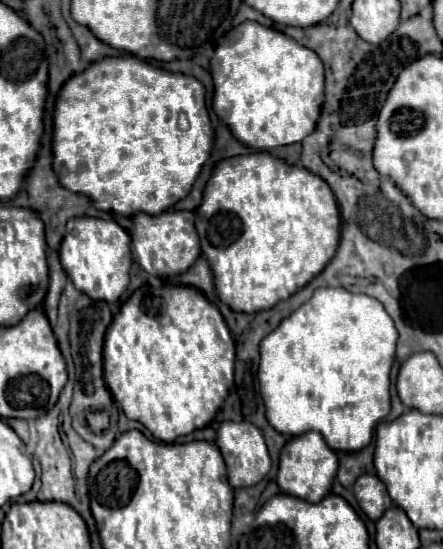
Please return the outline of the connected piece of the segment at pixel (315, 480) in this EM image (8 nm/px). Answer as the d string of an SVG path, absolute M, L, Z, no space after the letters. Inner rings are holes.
M305 432L299 436L293 436L279 454L279 472L277 472L277 484L281 492L297 496L307 502L319 502L323 496L331 492L331 484L337 472L337 454L327 446L323 436L319 432Z

